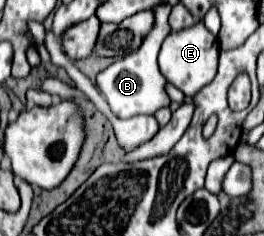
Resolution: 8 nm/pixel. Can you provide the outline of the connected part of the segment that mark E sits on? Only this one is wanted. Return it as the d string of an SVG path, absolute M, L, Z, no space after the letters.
M198 22L196 26L188 30L172 32L164 40L160 48L160 56L158 56L158 66L170 84L180 88L186 96L194 96L198 90L202 90L208 82L214 80L216 68L218 68L218 54L220 54L220 46L218 46L216 36L212 36L204 28L204 24Z

